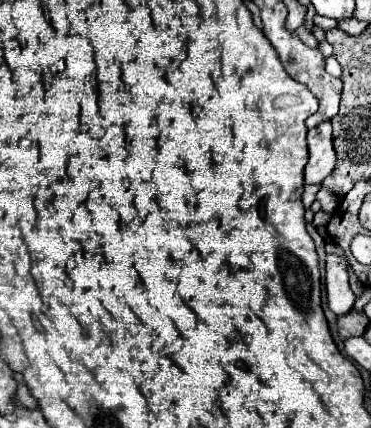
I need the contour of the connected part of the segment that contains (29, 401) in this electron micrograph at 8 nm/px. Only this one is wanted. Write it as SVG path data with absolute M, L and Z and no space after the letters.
M21 381L17 383L17 401L19 401L23 407L27 407L27 409L35 409L35 407L37 407L37 401L31 397L29 389L27 389Z

